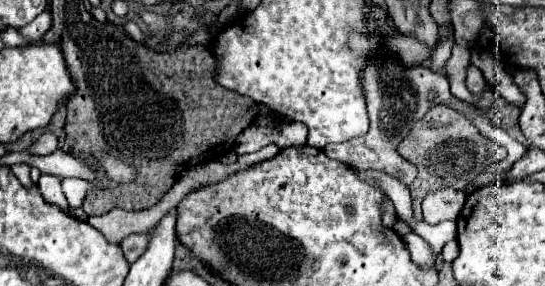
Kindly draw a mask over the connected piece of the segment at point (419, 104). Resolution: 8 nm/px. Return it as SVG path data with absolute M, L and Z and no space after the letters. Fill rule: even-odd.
M386 17L378 21L378 31L366 31L366 33L352 31L348 35L348 47L350 47L350 51L356 53L364 61L364 67L360 69L362 71L360 85L362 85L362 91L364 91L364 97L366 97L366 109L368 109L368 117L370 117L370 129L360 139L350 139L350 141L346 141L342 145L326 147L326 155L330 159L338 159L338 161L358 161L358 169L384 171L386 175L390 175L394 179L400 179L406 187L410 187L410 183L416 179L416 167L410 161L406 161L404 157L400 157L396 153L396 145L402 141L402 135L408 133L410 125L414 121L422 119L424 113L430 107L434 107L434 105L448 105L454 111L466 115L484 137L500 143L508 151L506 159L502 159L502 161L488 166L472 183L466 186L464 192L469 194L490 182L494 183L500 173L510 171L512 165L518 159L524 157L524 149L526 147L522 143L518 143L516 139L512 139L504 129L500 129L498 125L494 125L486 113L478 111L472 105L466 105L466 103L462 105L462 101L456 99L450 93L450 87L448 87L448 79L446 77L436 75L430 69L420 67L420 65L404 67L404 63L400 61L400 57L394 55L394 53L390 53L386 49L386 39L388 37L396 37L396 35L398 35L396 27ZM386 65L388 65L388 69L382 69ZM430 95L436 95L436 101L430 101Z

